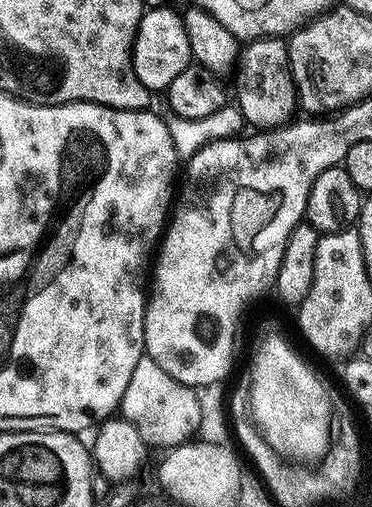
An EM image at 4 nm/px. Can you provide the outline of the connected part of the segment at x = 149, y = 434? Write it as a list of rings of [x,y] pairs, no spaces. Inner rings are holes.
[[[144,356],[131,374],[119,410],[124,419],[136,426],[141,439],[147,444],[152,444],[152,442],[171,440],[176,434],[178,437],[186,430],[200,427],[203,407],[201,408],[197,395],[194,389],[171,378],[158,363]]]

